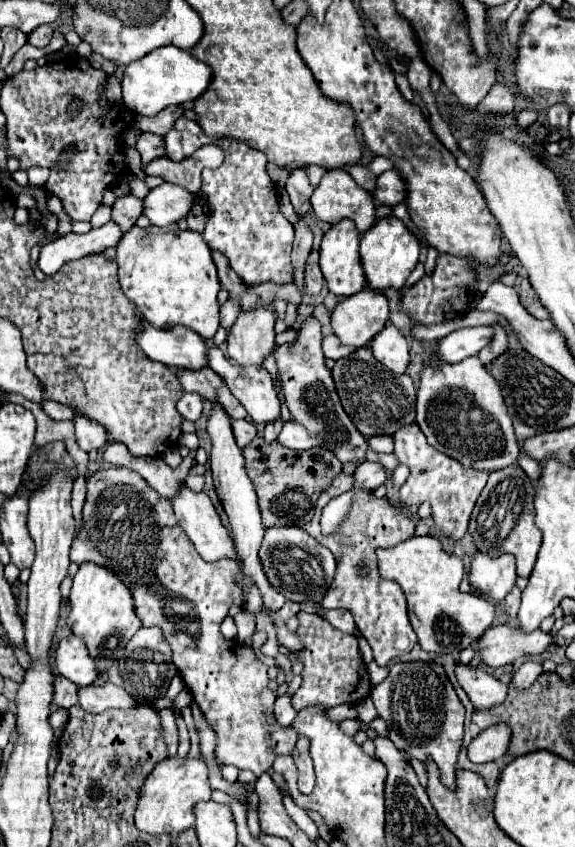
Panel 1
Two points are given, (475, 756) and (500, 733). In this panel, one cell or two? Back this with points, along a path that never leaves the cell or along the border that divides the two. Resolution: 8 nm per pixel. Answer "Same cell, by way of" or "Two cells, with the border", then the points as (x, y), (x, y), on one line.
Same cell, by way of (479, 746)

